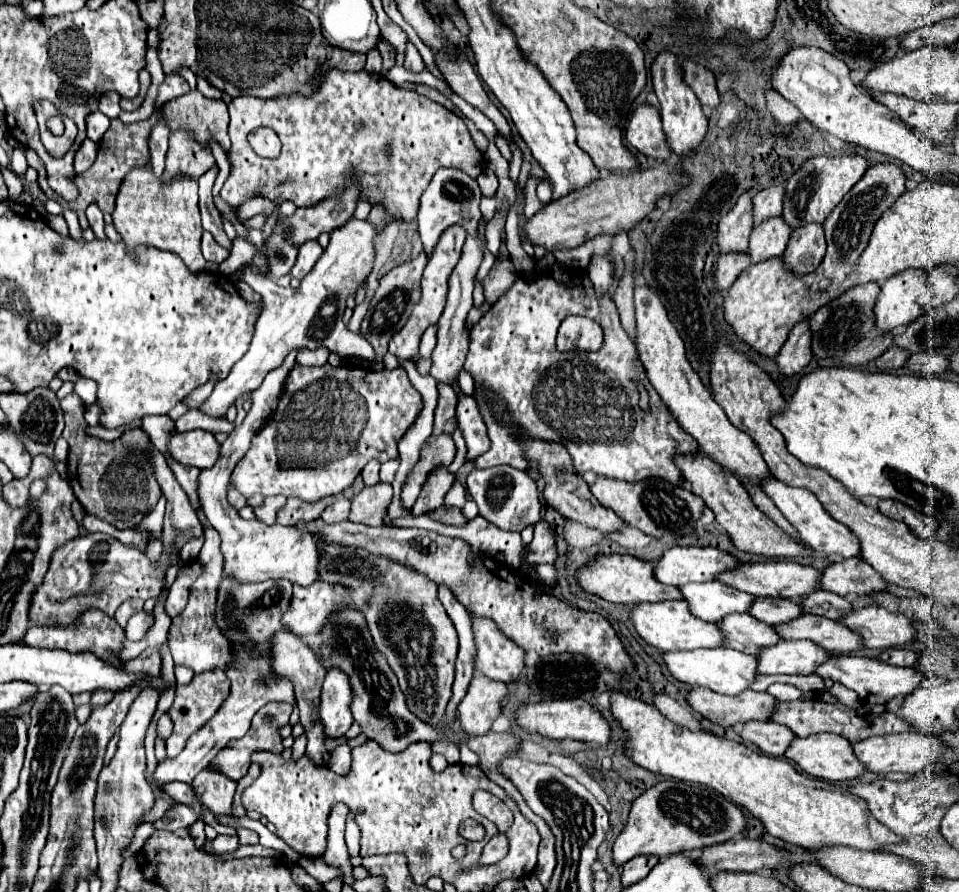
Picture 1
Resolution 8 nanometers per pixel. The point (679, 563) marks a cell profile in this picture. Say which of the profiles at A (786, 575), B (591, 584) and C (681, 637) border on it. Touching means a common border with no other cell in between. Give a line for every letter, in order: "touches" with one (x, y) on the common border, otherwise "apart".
A: touches (728, 571)
B: touches (660, 580)
C: apart

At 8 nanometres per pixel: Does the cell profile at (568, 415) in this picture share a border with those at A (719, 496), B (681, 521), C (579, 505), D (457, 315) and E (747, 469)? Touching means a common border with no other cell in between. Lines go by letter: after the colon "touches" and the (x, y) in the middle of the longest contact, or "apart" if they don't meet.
A: touches (679, 465)
B: touches (642, 480)
C: touches (548, 443)
D: touches (468, 348)
E: touches (673, 417)

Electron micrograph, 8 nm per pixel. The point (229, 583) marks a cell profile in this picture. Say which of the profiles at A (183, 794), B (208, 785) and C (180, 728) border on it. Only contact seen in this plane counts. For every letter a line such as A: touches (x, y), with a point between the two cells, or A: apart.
A: touches (176, 780)
B: touches (199, 773)
C: touches (208, 720)

